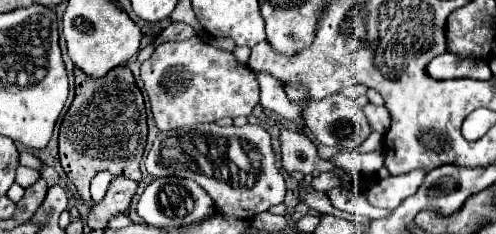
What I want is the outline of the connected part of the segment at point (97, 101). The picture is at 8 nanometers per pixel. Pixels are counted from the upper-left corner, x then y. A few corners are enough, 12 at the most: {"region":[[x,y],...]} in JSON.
{"region":[[126,66],[74,68],[60,164],[84,200],[94,174],[134,182],[148,132]]}

